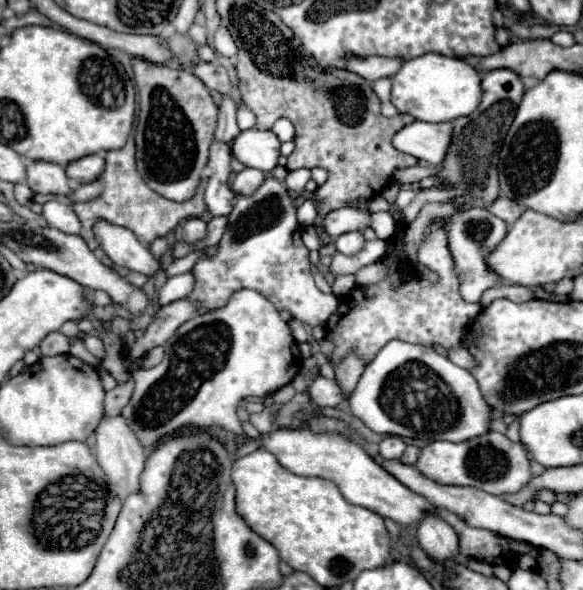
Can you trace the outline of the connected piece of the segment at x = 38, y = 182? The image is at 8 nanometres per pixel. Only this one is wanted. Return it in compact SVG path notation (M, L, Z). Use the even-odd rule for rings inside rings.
M27 162L27 184L37 194L59 194L65 196L71 192L71 182L65 176L63 166L53 162Z

